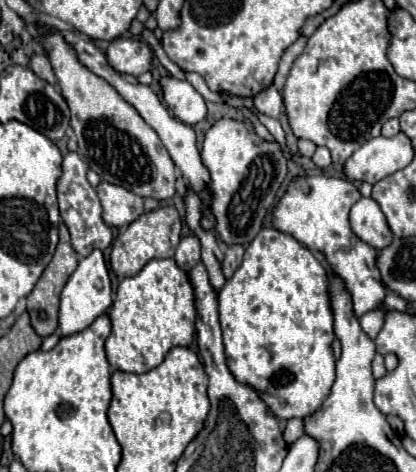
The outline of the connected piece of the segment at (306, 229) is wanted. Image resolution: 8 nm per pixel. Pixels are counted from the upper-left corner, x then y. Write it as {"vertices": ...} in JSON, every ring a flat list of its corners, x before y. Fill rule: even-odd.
{"vertices":[[298,176,288,184,284,196,272,210,272,226,294,236,308,250,322,254,330,270,344,282,346,292,352,296,352,312,356,318,362,318,366,312,380,310,388,292,376,264,378,250,356,238,356,234,350,230,348,212,360,198,362,194,358,192,356,184,346,178]]}

